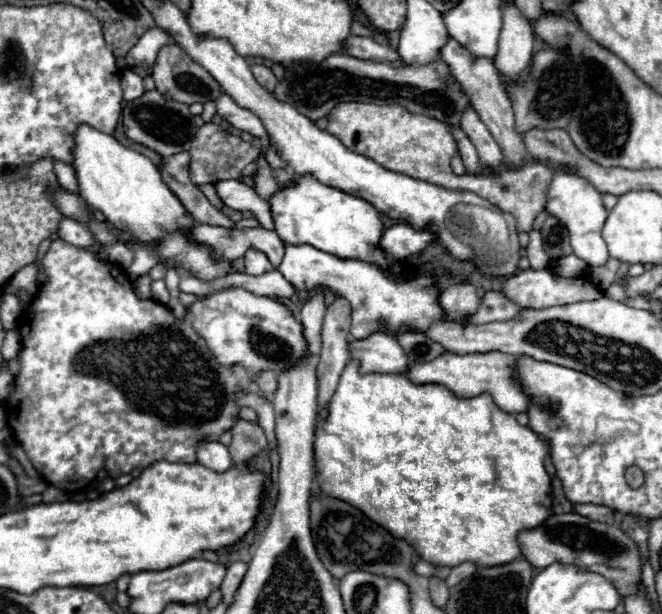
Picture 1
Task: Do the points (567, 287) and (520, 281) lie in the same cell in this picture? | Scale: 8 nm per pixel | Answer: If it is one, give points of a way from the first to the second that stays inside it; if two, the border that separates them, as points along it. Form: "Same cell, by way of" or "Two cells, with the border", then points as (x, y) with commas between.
Same cell, by way of (545, 282), (536, 277)

